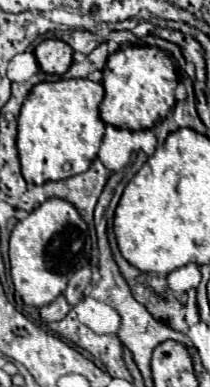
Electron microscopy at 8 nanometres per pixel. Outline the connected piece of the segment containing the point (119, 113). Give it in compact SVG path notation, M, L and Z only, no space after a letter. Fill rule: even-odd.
M129 45L125 49L119 49L109 55L103 69L105 99L99 105L101 119L113 127L129 131L151 129L151 125L165 119L173 109L177 83L179 79L173 59L163 49L149 45Z

